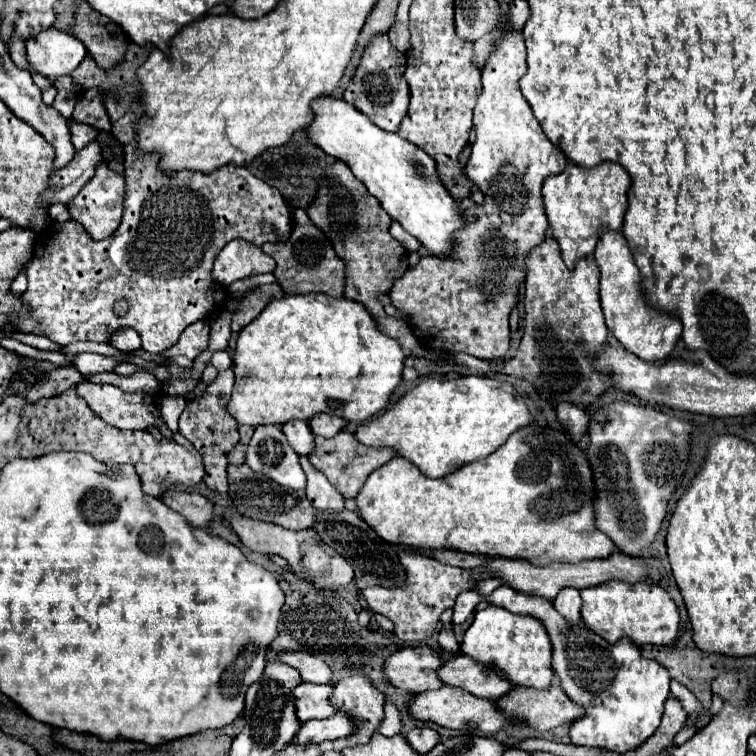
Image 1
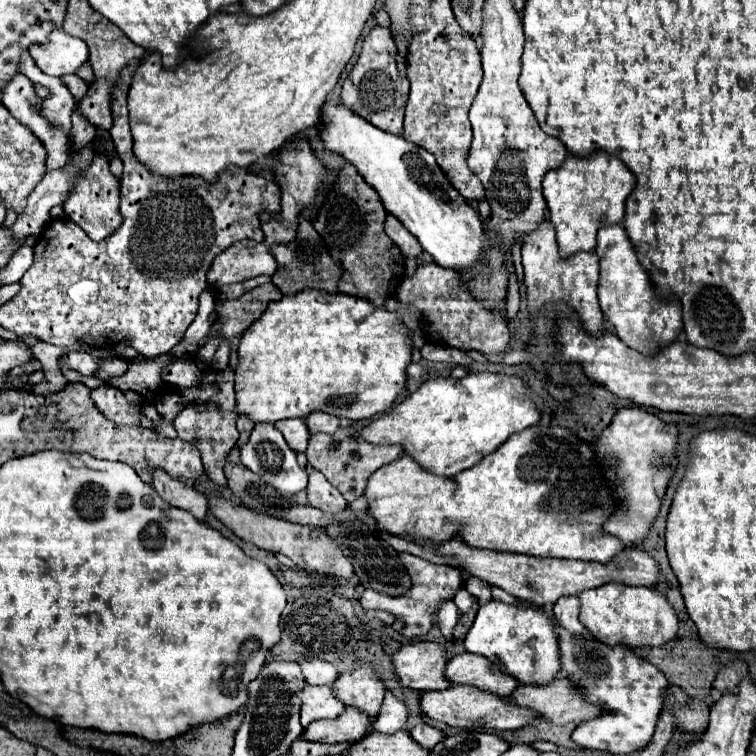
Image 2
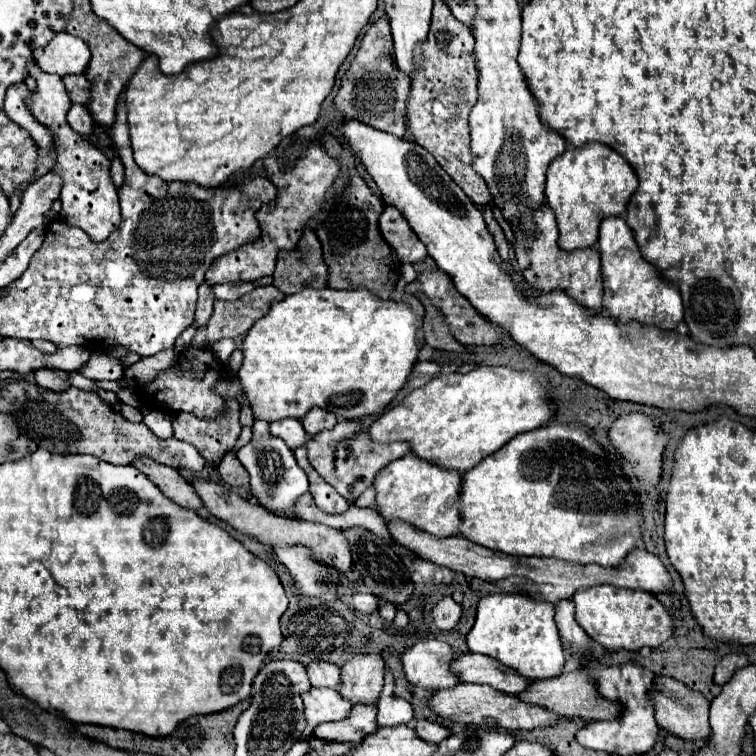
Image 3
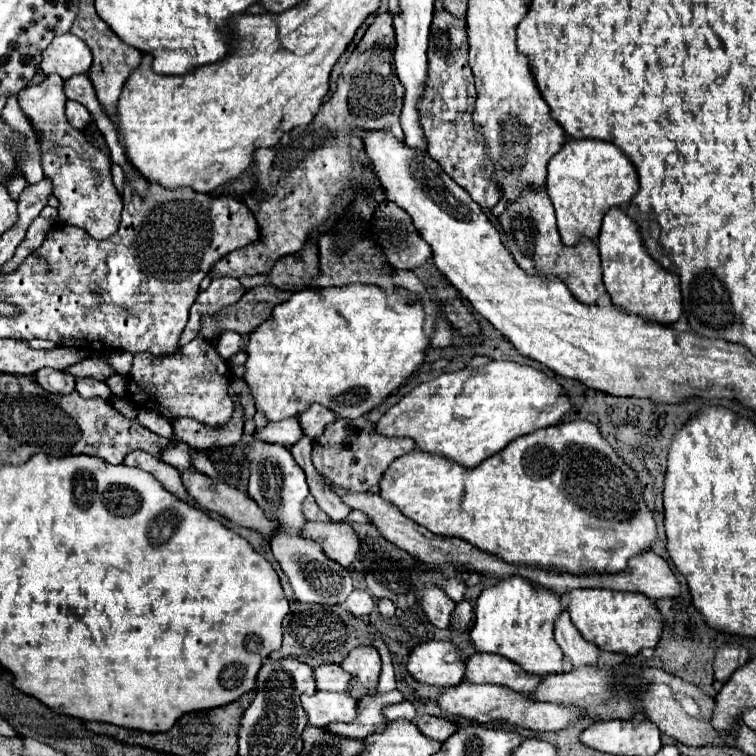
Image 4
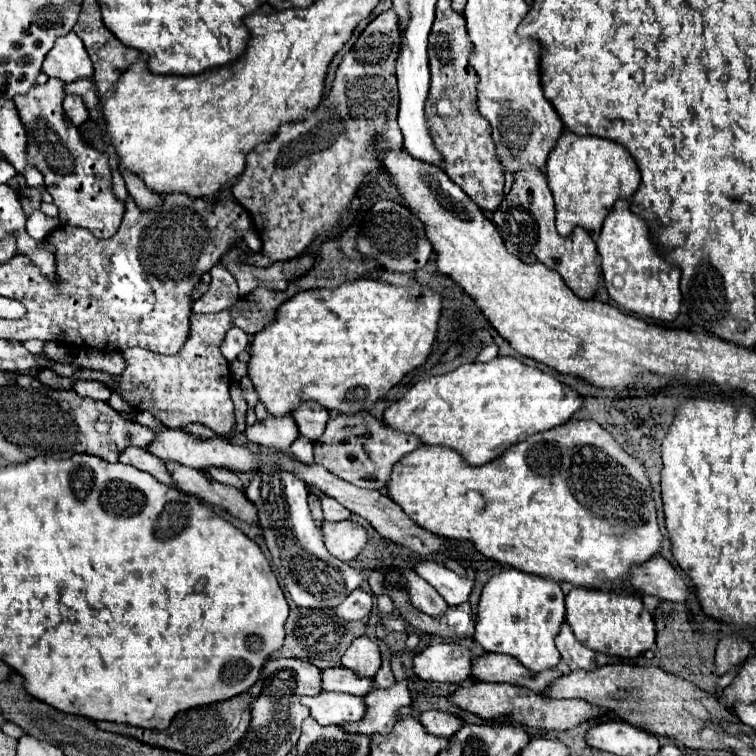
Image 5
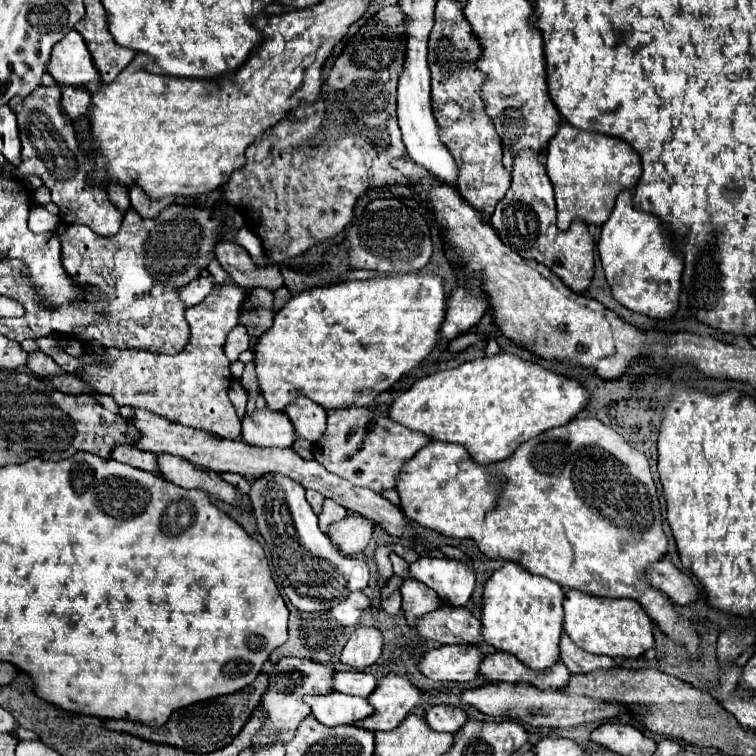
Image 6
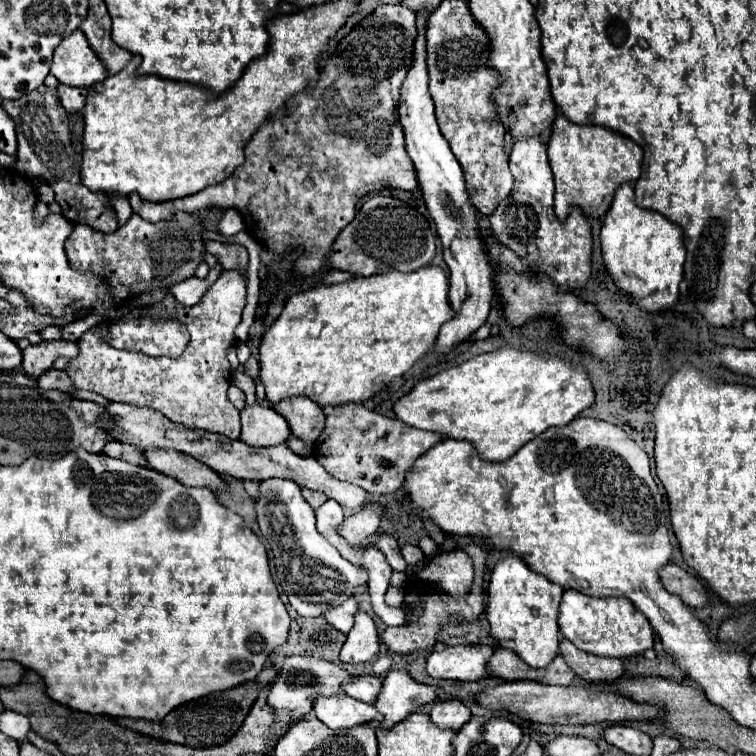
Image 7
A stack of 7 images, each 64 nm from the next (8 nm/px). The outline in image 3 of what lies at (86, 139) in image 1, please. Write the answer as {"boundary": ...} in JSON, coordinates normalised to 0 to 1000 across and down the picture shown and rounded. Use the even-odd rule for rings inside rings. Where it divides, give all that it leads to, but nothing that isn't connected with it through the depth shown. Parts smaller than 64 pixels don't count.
{"boundary":[[[98,138],[90,148],[90,164],[95,167],[98,175],[103,175],[106,180],[119,180],[122,169],[124,169],[124,159],[119,153],[119,148],[108,140],[108,138]]]}

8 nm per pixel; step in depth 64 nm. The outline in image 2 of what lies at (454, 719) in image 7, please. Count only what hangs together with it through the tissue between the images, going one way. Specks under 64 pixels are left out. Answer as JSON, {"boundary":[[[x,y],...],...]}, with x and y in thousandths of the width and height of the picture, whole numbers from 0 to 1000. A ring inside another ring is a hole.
{"boundary":[[[566,958],[548,960],[548,966],[542,966],[542,974],[545,974],[545,979],[550,984],[556,984],[558,989],[566,989],[566,992],[571,992],[587,976],[587,971],[582,966],[577,966],[577,963],[566,960]]]}

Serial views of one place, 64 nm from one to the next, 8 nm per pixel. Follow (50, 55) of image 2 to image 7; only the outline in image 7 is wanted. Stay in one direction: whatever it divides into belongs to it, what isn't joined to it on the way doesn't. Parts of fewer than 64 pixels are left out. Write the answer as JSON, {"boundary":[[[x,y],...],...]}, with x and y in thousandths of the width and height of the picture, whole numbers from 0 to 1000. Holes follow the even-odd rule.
{"boundary":[[[106,40],[95,42],[77,58],[77,63],[71,66],[66,98],[71,98],[79,111],[101,116],[116,116],[143,101],[138,85],[124,71]]]}

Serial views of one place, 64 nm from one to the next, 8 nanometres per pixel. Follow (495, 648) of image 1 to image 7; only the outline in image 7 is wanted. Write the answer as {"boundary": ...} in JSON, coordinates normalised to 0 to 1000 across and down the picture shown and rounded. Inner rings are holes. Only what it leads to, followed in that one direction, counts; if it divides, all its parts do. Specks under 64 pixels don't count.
{"boundary":[[[675,733],[651,754],[643,786],[643,820],[648,825],[648,841],[659,854],[683,862],[704,884],[725,881],[738,865],[738,802],[746,778],[704,757],[690,738]]]}

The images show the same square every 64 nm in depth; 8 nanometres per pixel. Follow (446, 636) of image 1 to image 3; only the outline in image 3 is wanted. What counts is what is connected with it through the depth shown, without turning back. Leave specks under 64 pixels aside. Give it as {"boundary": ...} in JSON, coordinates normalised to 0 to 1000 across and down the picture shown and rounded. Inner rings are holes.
{"boundary":[[[587,788],[582,794],[582,799],[574,802],[571,815],[574,815],[574,825],[582,833],[598,833],[606,825],[608,815],[611,815],[611,802],[603,799],[595,788]]]}

